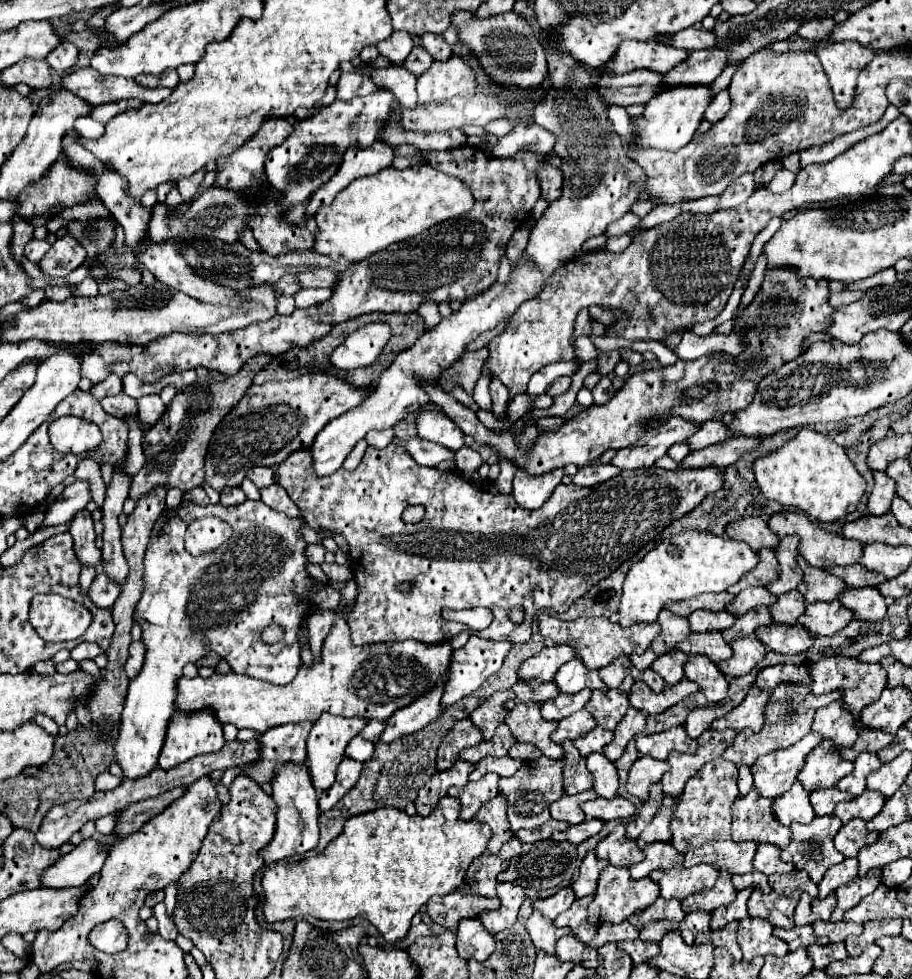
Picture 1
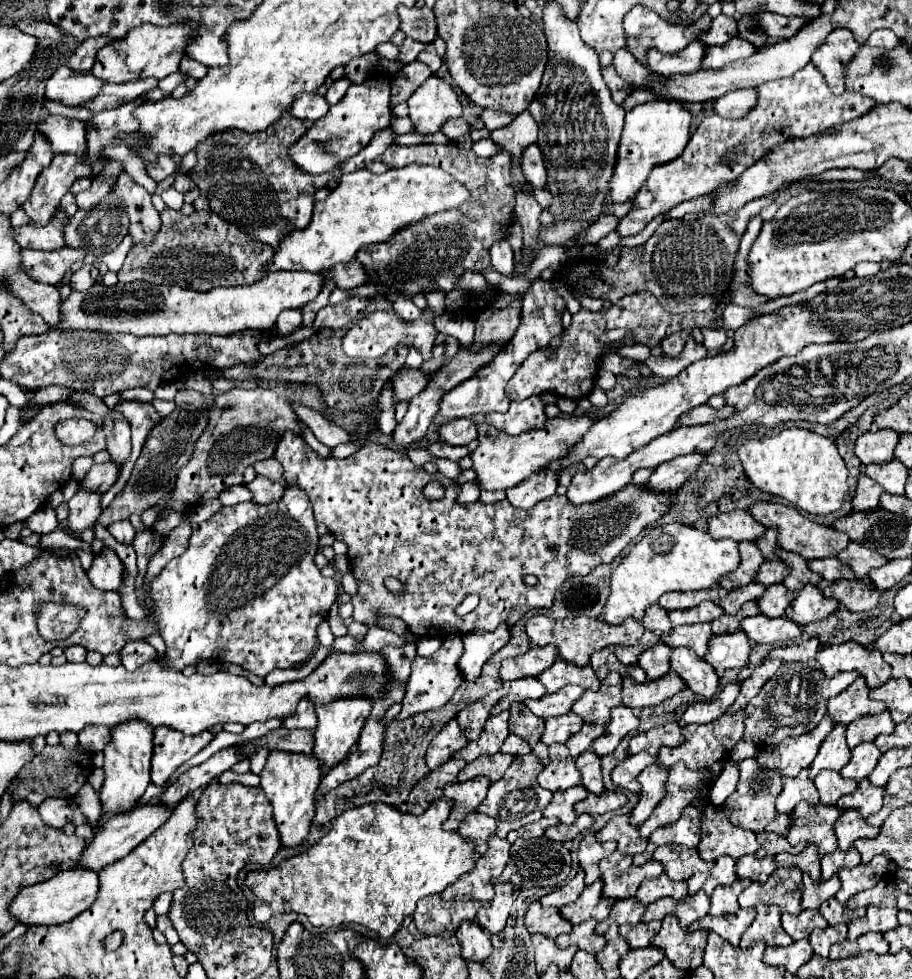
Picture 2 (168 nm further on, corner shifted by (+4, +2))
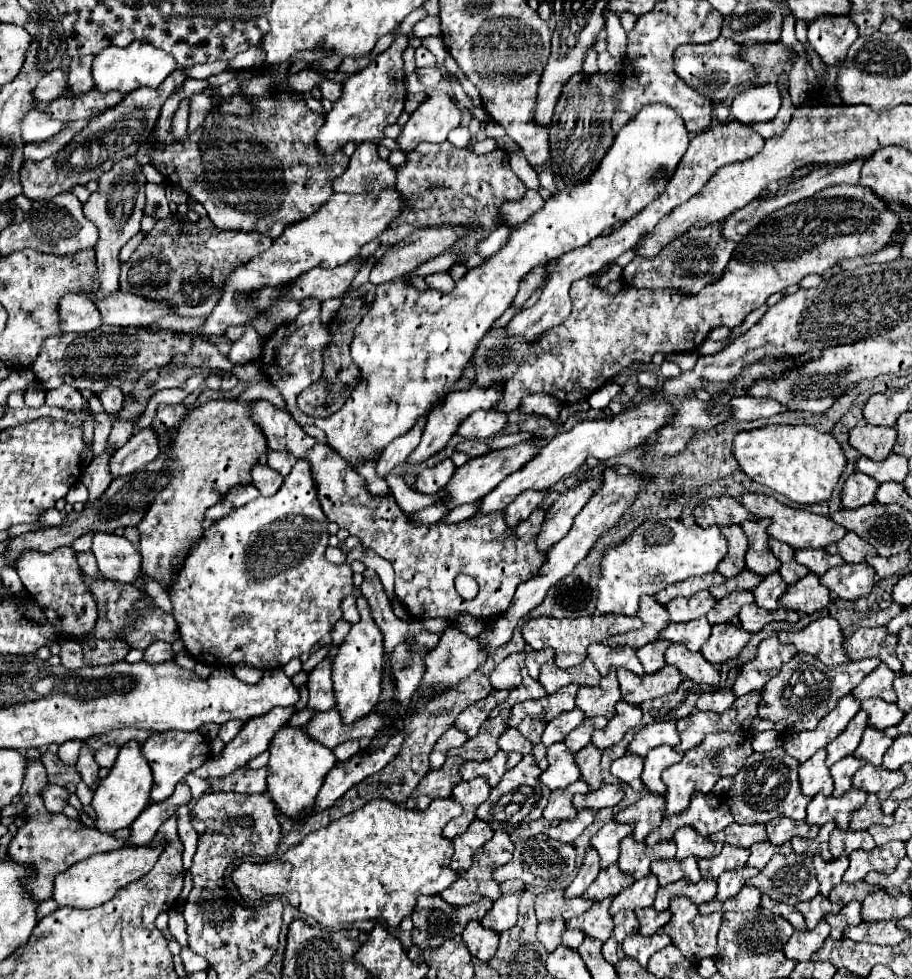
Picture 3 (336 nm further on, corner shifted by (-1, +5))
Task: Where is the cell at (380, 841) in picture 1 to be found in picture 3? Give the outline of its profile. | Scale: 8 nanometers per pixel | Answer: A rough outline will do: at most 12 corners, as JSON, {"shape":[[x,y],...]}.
{"shape":[[387,799],[241,863],[247,903],[285,897],[323,927],[399,927],[459,879],[425,811]]}

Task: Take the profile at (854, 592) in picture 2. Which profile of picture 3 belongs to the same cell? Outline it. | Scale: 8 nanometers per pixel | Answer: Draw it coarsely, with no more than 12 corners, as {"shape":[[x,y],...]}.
{"shape":[[867,563],[831,567],[821,583],[845,601],[867,597],[875,569]]}

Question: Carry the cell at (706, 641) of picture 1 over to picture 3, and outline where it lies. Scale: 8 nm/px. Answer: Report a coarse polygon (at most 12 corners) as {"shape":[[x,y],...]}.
{"shape":[[705,617],[671,623],[663,639],[699,651],[711,625]]}

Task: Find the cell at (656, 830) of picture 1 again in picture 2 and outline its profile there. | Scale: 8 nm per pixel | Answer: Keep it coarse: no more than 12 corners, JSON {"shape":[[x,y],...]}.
{"shape":[[684,762],[670,768],[666,794],[640,826],[648,838],[678,820],[710,774]]}

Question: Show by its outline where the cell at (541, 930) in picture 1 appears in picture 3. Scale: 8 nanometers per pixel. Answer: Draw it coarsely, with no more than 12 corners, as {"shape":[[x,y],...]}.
{"shape":[[563,891],[535,899],[537,921],[571,919],[585,913],[589,899],[565,899]]}

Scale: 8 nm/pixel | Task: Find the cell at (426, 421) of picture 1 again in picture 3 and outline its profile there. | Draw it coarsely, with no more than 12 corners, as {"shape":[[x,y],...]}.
{"shape":[[475,411],[459,425],[463,439],[483,441],[507,423],[501,411]]}

